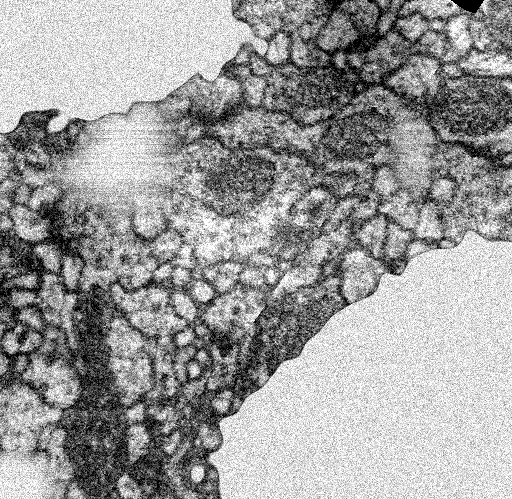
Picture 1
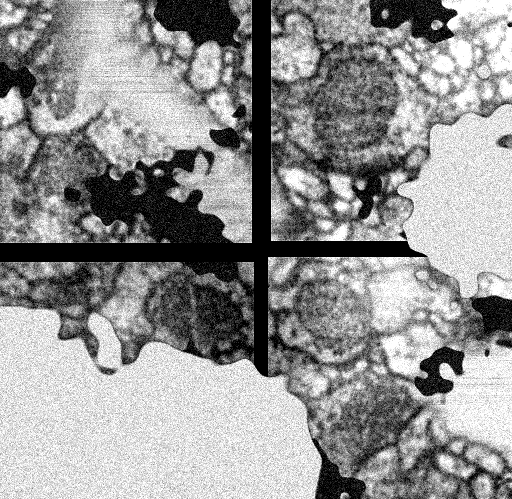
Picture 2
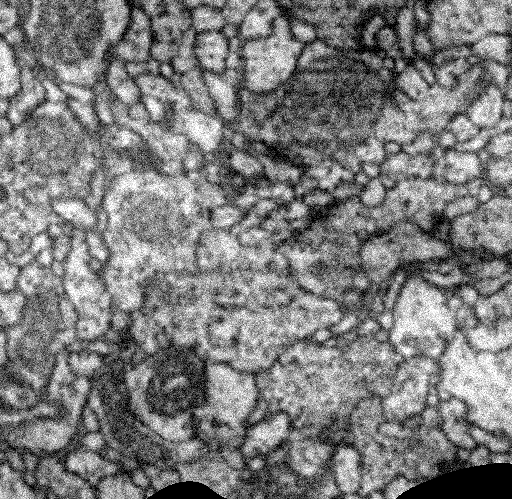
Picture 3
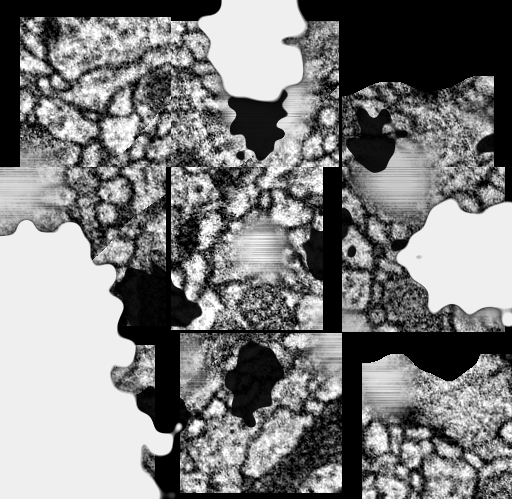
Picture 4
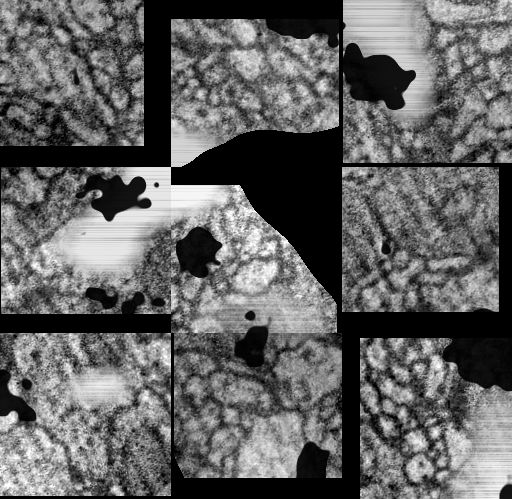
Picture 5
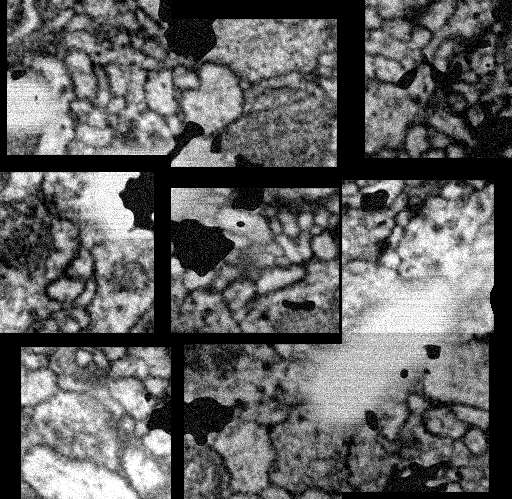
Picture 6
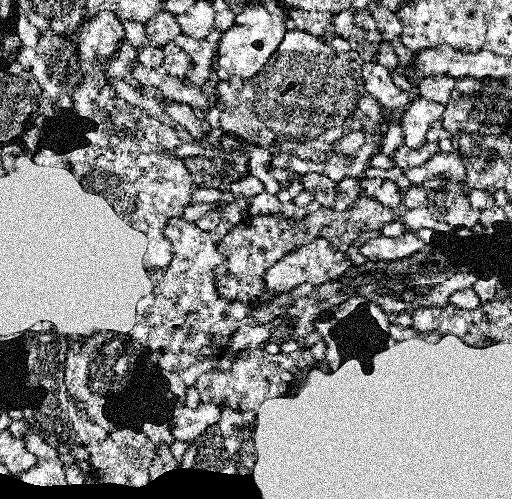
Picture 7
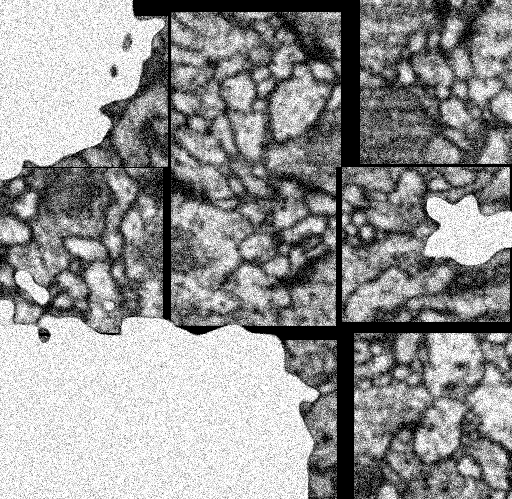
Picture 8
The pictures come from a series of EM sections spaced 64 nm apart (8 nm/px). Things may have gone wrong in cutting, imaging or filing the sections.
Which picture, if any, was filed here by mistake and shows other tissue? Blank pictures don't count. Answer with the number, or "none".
none

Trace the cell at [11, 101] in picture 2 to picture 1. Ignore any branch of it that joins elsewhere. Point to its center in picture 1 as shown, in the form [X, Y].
[420, 77]

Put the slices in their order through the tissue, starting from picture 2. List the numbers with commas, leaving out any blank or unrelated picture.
2, 6, 5, 3, 8, 7, 4, 1

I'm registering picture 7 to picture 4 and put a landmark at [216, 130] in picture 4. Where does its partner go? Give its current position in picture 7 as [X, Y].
[150, 141]

